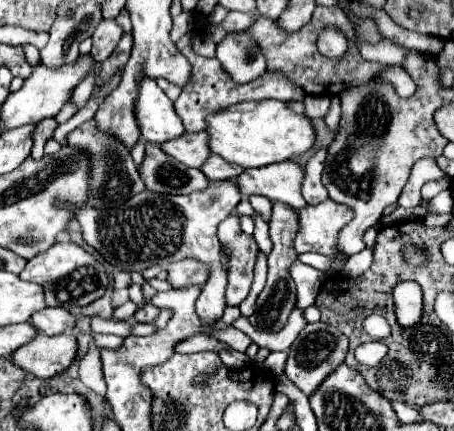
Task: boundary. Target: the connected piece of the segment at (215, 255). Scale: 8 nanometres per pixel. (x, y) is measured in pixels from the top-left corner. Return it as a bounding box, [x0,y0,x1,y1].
[59,181,243,321]

